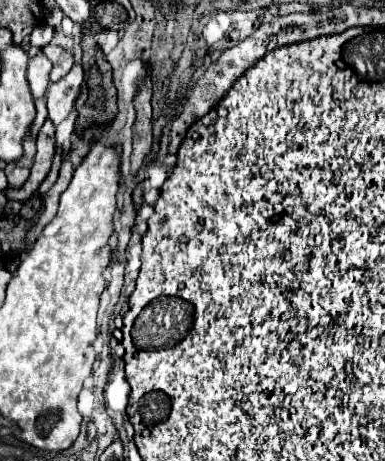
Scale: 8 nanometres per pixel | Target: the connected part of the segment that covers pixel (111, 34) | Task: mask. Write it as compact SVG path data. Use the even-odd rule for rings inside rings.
M112 29L100 31L100 33L96 35L96 41L100 43L102 51L108 55L108 53L110 53L110 51L116 47L116 43L118 43L118 33L116 33L116 31L112 31Z

